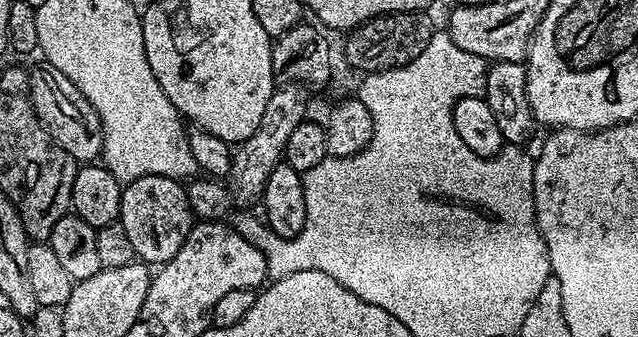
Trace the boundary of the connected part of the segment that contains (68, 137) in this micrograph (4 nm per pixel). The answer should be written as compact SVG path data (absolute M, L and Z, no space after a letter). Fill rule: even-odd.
M33 68L30 73L30 95L36 118L76 162L95 162L104 151L104 132L95 107L88 102L86 95L82 95L82 91L78 91L78 87L74 87L74 83L70 83L70 79L66 79L66 75L62 75L62 71L43 68Z

